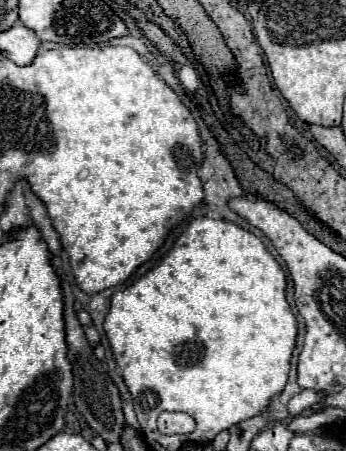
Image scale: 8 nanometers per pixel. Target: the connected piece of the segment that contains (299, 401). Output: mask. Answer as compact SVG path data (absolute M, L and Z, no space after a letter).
M304 389L302 393L298 393L296 397L292 397L292 399L290 399L290 403L288 403L288 411L290 411L290 415L300 415L300 413L304 413L308 407L312 407L314 403L322 401L324 397L326 397L326 393L324 393L324 391Z

